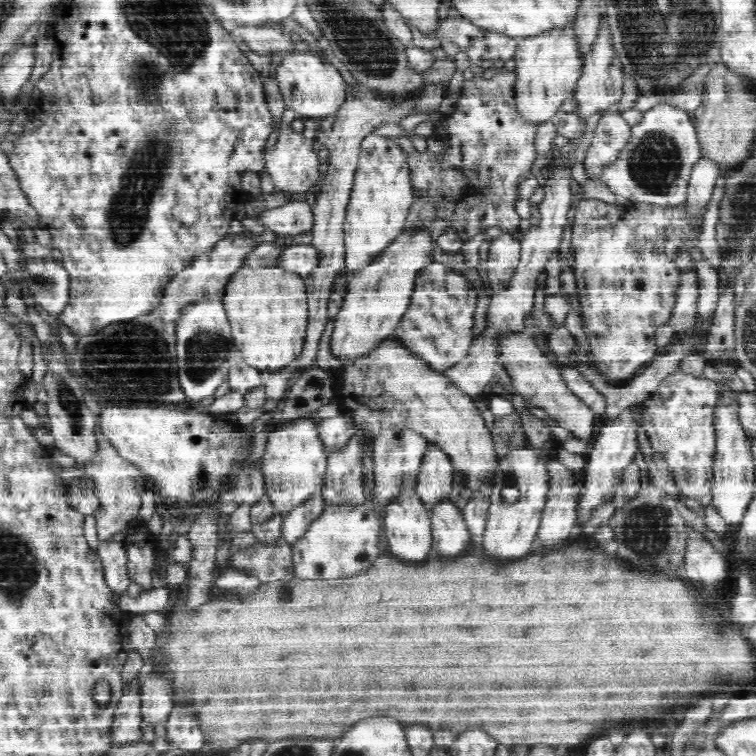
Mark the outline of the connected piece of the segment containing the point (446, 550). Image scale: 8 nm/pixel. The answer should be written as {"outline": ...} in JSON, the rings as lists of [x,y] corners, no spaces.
{"outline":[[[449,500],[430,510],[433,554],[437,558],[468,554],[472,548],[470,531],[466,528],[461,510]]]}

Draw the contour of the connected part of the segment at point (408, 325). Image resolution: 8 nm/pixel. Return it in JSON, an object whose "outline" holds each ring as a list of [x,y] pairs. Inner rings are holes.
{"outline":[[[426,262],[414,278],[410,304],[391,335],[392,342],[439,373],[460,362],[474,338],[475,314],[482,284],[476,283],[465,270],[464,265]]]}

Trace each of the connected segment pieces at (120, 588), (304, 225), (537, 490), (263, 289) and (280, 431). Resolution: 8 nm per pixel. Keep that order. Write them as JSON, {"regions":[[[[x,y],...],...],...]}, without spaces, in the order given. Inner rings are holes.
{"regions":[[[[110,538],[99,541],[98,555],[103,563],[106,583],[117,592],[124,592],[131,584],[130,552],[125,542],[114,542]]],[[[311,201],[284,204],[278,208],[264,210],[257,219],[260,219],[266,230],[274,232],[280,239],[287,236],[294,237],[311,230],[313,226],[311,208]]],[[[530,446],[513,450],[505,456],[498,465],[494,486],[491,491],[490,504],[488,504],[486,526],[482,535],[482,543],[479,544],[484,551],[484,558],[490,560],[514,560],[524,558],[526,552],[534,552],[537,545],[538,524],[540,512],[546,502],[548,492],[548,456],[551,453],[542,449],[536,451]],[[504,486],[516,486],[520,490],[516,502],[506,502],[502,496]]],[[[276,265],[258,270],[238,269],[233,274],[222,300],[232,324],[235,346],[244,362],[258,370],[278,371],[302,354],[308,328],[304,280]]],[[[310,418],[294,419],[294,422],[277,423],[268,434],[269,439],[259,462],[260,473],[265,496],[280,516],[308,502],[324,486],[328,454],[318,439],[316,425],[317,422]]]]}

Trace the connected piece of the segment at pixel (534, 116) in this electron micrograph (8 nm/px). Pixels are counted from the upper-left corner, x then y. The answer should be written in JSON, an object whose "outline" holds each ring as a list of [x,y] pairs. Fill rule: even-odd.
{"outline":[[[573,27],[552,30],[549,33],[523,37],[519,40],[516,54],[516,81],[514,82],[514,105],[520,118],[537,127],[551,120],[565,100],[575,97],[583,63],[574,41]]]}

